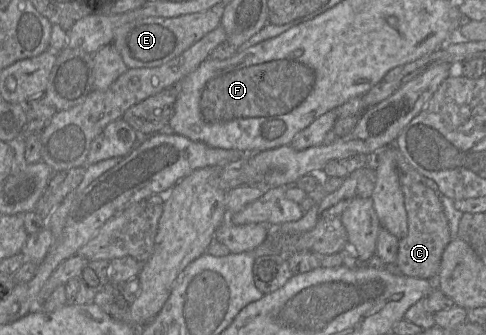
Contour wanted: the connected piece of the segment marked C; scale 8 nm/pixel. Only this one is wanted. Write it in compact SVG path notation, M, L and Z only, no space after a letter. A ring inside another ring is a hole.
M400 174L400 186L407 212L408 234L398 242L396 269L407 277L430 279L437 276L443 252L451 242L449 223L441 195L408 175Z

